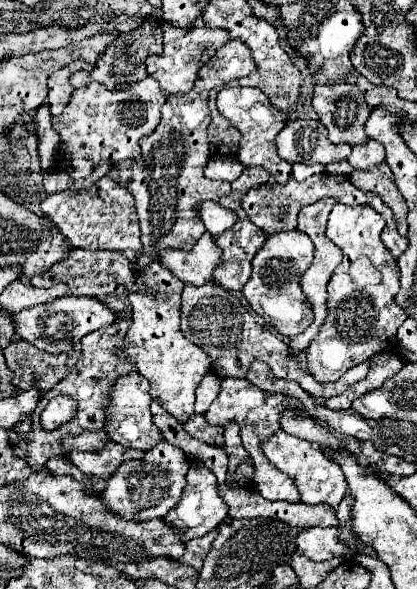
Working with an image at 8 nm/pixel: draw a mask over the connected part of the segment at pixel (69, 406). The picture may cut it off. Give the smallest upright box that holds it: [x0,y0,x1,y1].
[42,395,76,431]

